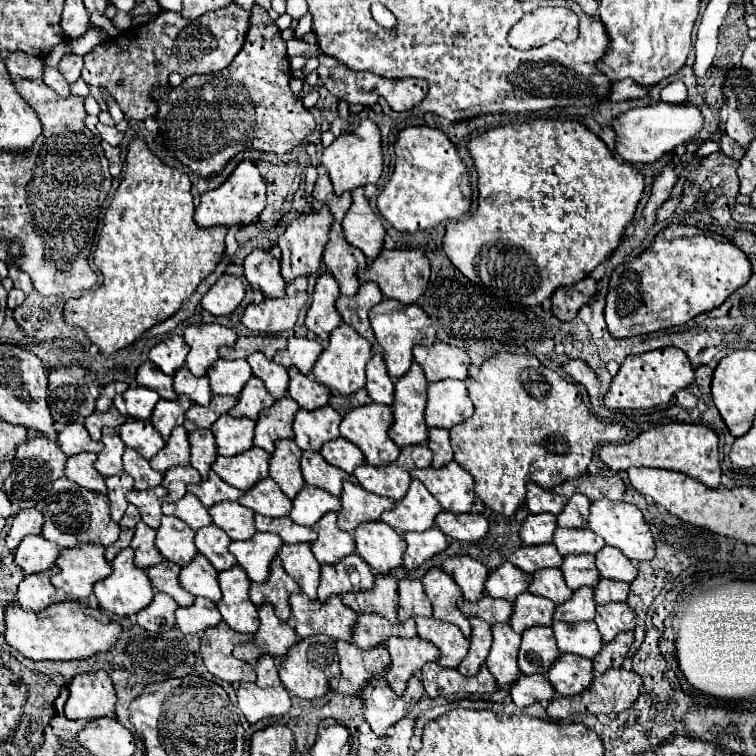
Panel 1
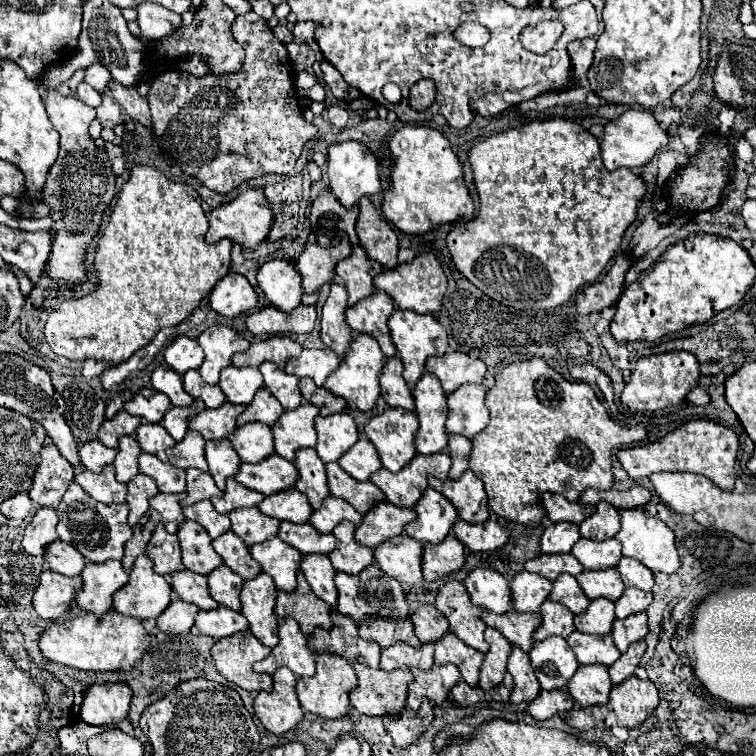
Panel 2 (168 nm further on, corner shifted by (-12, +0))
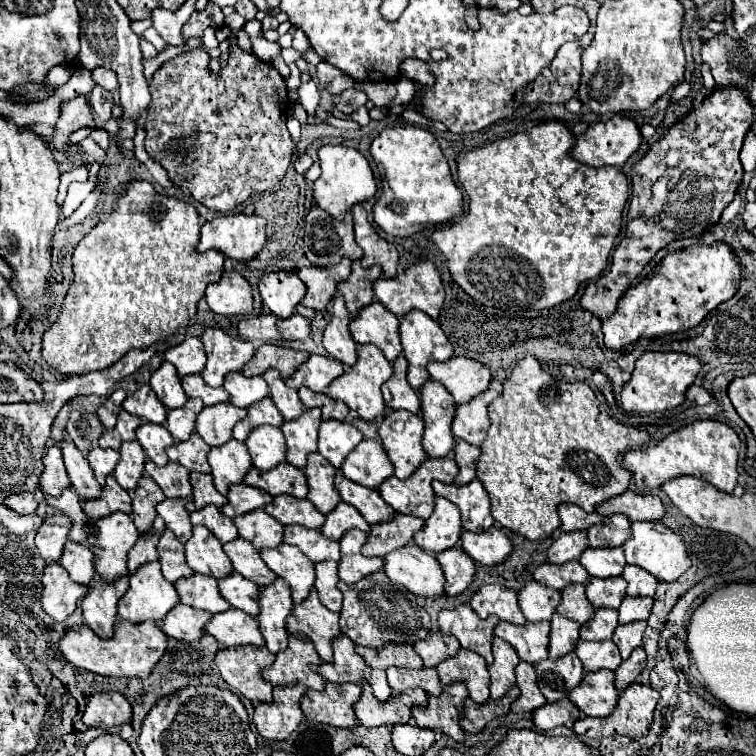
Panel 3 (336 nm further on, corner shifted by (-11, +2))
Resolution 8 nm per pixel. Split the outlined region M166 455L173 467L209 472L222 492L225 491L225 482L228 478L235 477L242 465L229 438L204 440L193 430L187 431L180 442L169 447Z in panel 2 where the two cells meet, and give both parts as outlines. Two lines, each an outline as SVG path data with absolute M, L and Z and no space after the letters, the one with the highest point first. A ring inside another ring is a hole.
M189 430L180 442L166 451L169 463L182 470L190 468L209 472L205 456L205 440L197 431Z
M229 438L219 440L205 440L205 456L209 473L216 482L218 489L225 491L225 482L235 477L242 465L242 460Z

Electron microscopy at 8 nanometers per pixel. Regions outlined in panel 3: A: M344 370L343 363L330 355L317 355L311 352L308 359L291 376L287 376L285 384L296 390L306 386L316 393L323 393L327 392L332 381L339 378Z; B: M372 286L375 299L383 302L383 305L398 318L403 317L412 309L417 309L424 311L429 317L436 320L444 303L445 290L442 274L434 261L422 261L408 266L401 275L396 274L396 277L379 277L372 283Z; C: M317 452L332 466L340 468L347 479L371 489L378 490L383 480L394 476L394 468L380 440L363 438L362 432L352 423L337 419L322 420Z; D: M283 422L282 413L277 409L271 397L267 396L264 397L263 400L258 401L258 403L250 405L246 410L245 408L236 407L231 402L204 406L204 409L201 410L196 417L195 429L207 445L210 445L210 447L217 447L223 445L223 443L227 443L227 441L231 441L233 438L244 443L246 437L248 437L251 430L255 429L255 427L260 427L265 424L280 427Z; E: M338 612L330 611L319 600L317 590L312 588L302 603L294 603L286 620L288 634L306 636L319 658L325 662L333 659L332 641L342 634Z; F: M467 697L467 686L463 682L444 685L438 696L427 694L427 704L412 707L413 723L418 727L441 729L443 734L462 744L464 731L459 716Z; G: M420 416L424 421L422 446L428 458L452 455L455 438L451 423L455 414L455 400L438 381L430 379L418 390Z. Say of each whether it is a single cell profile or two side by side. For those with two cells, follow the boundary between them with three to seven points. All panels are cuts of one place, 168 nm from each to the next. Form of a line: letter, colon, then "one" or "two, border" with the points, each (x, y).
A: one
B: one
C: two, border (363, 438), (342, 460), (340, 467)
D: two, border (246, 410), (246, 414), (232, 430), (234, 437)
E: one
F: one
G: one

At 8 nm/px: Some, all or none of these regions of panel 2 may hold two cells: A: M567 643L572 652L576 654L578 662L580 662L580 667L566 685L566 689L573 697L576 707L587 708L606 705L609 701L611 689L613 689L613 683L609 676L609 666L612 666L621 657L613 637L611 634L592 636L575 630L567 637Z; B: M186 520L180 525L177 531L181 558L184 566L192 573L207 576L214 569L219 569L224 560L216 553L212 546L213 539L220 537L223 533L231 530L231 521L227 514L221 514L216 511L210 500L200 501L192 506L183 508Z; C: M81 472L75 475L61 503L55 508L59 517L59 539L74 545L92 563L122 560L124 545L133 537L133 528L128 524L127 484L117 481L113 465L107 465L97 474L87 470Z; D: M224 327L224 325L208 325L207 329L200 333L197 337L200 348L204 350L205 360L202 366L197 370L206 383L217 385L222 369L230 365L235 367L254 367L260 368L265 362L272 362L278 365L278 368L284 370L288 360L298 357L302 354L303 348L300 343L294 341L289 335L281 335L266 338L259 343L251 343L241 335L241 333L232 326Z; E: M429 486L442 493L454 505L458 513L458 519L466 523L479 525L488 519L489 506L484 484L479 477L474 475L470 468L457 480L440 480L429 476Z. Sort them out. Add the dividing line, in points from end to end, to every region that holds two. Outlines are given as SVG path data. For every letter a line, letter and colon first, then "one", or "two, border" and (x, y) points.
A: two, border (580, 665), (601, 663), (608, 666)
B: two, border (186, 520), (195, 520), (213, 538)
C: two, border (73, 481), (99, 502), (105, 504), (126, 504)
D: two, border (251, 344), (246, 350), (237, 352), (231, 358), (231, 364)
E: one

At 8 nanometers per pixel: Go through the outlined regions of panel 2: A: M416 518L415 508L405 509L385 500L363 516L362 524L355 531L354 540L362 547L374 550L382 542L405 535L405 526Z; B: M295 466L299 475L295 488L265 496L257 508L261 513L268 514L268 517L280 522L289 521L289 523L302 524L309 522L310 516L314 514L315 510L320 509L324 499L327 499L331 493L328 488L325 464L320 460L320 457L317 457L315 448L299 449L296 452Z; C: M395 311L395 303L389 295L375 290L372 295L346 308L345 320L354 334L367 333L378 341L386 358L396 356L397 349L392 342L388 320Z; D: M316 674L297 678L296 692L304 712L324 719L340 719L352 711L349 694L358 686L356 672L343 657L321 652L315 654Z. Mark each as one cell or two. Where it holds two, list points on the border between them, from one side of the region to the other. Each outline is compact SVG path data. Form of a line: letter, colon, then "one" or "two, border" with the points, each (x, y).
A: one
B: two, border (295, 488), (303, 494), (309, 504), (315, 509)
C: one
D: one

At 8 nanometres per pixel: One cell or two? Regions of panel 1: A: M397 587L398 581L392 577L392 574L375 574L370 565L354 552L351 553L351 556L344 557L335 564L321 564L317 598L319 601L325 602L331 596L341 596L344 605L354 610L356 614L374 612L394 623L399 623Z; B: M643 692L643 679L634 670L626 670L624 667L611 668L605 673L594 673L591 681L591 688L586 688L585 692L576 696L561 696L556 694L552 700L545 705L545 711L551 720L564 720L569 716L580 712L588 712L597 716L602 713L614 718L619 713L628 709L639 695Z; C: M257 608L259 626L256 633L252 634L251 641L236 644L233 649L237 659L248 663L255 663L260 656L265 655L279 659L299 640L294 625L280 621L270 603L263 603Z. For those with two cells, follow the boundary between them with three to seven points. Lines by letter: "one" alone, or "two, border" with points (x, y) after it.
A: two, border (375, 574), (374, 583), (370, 588), (362, 591), (347, 591), (340, 595)
B: one
C: one

